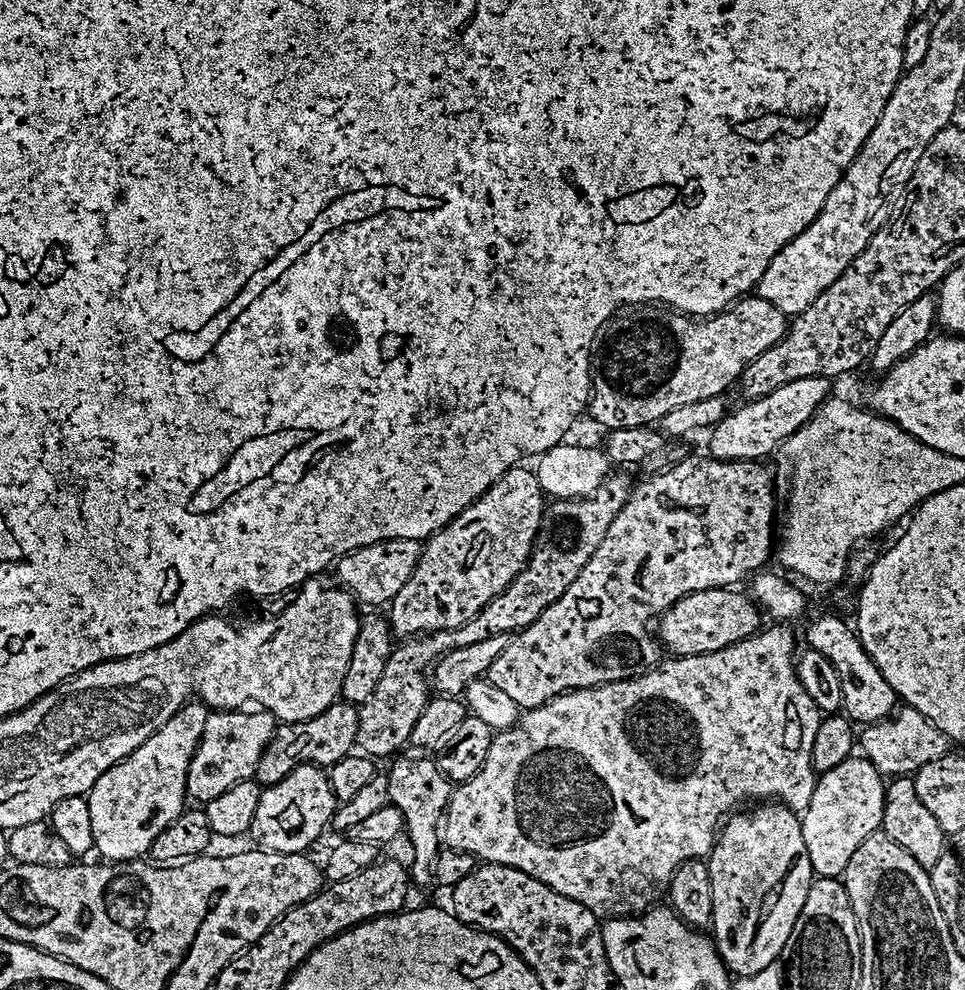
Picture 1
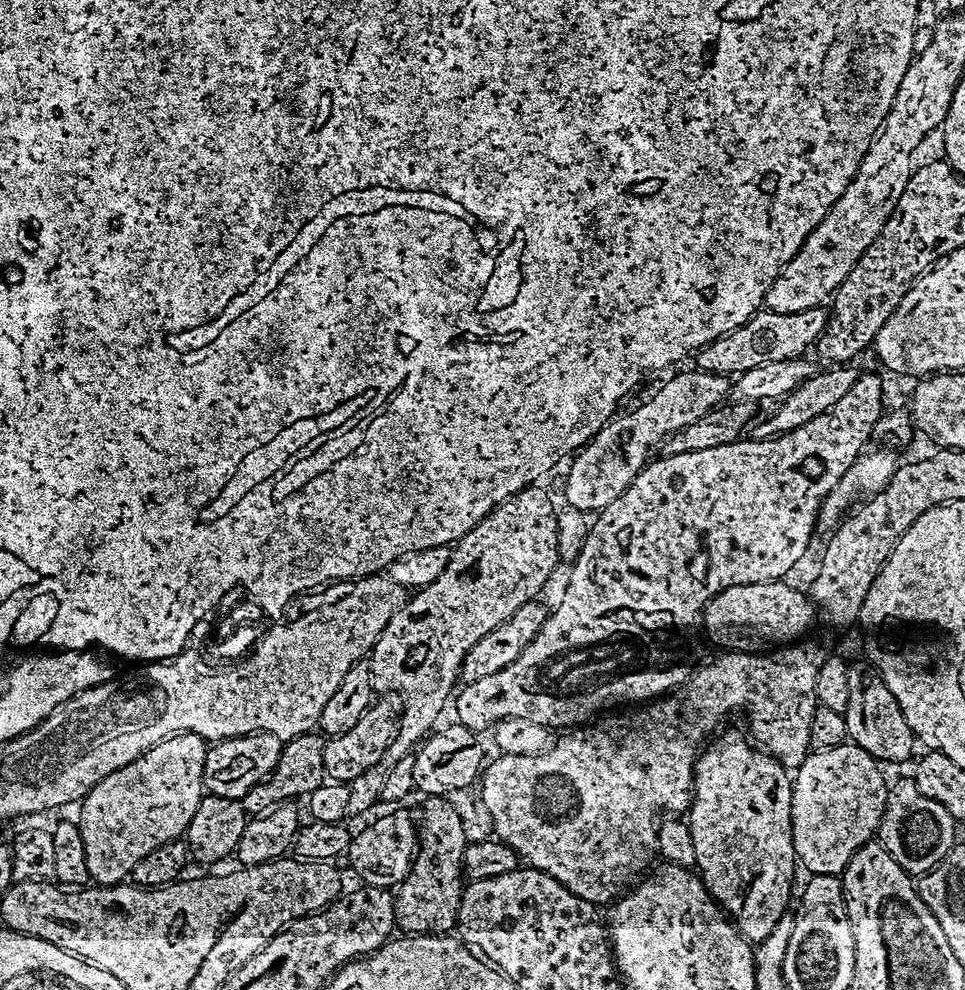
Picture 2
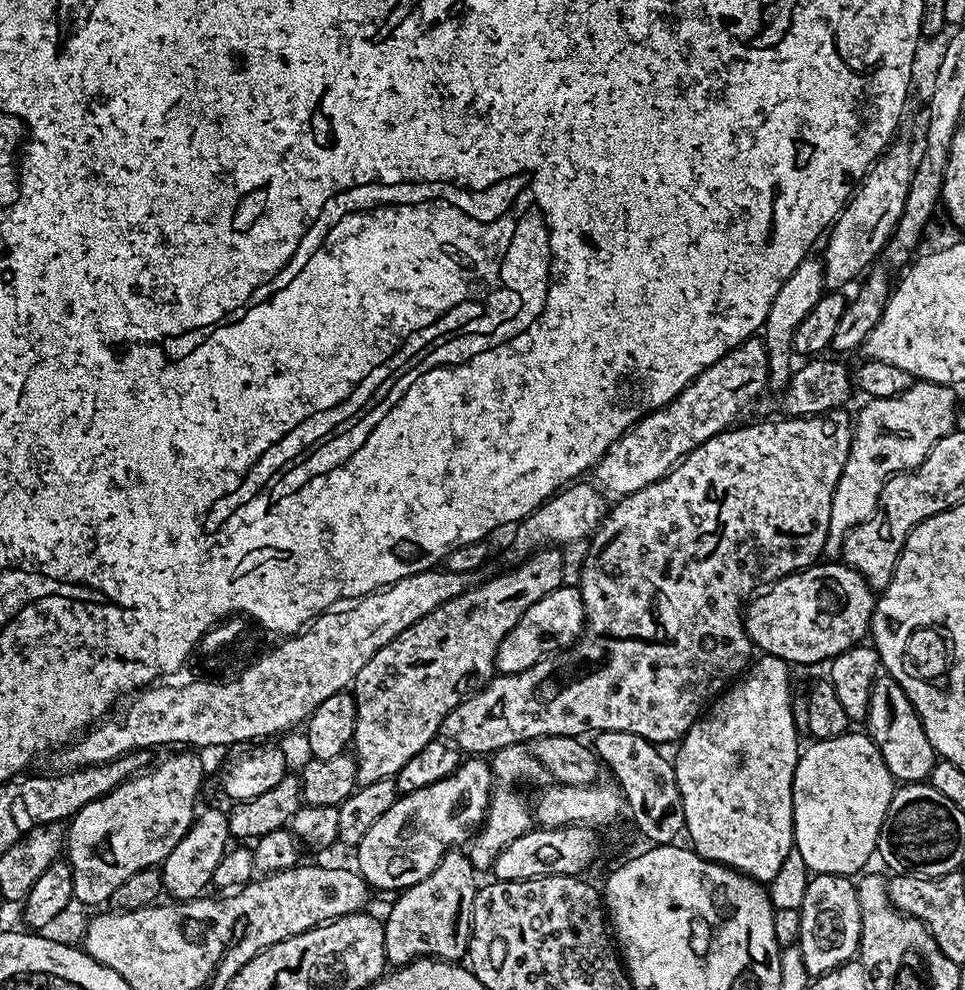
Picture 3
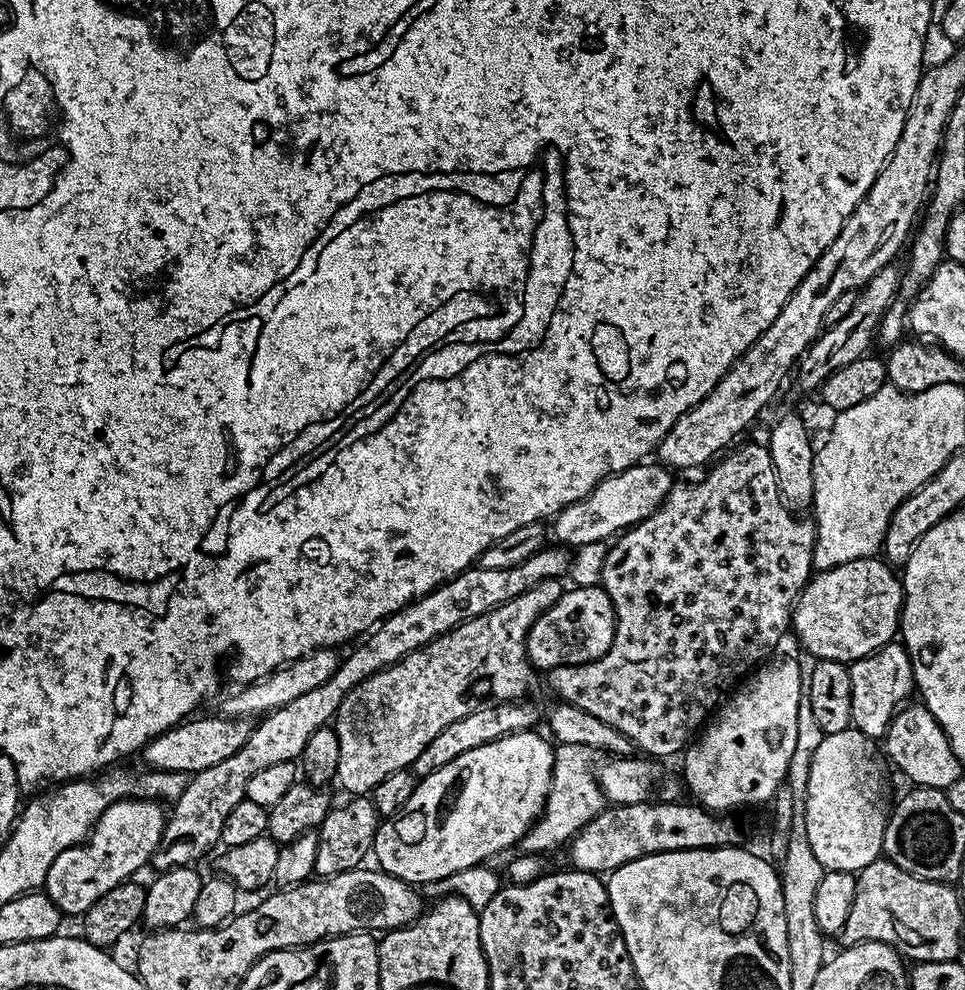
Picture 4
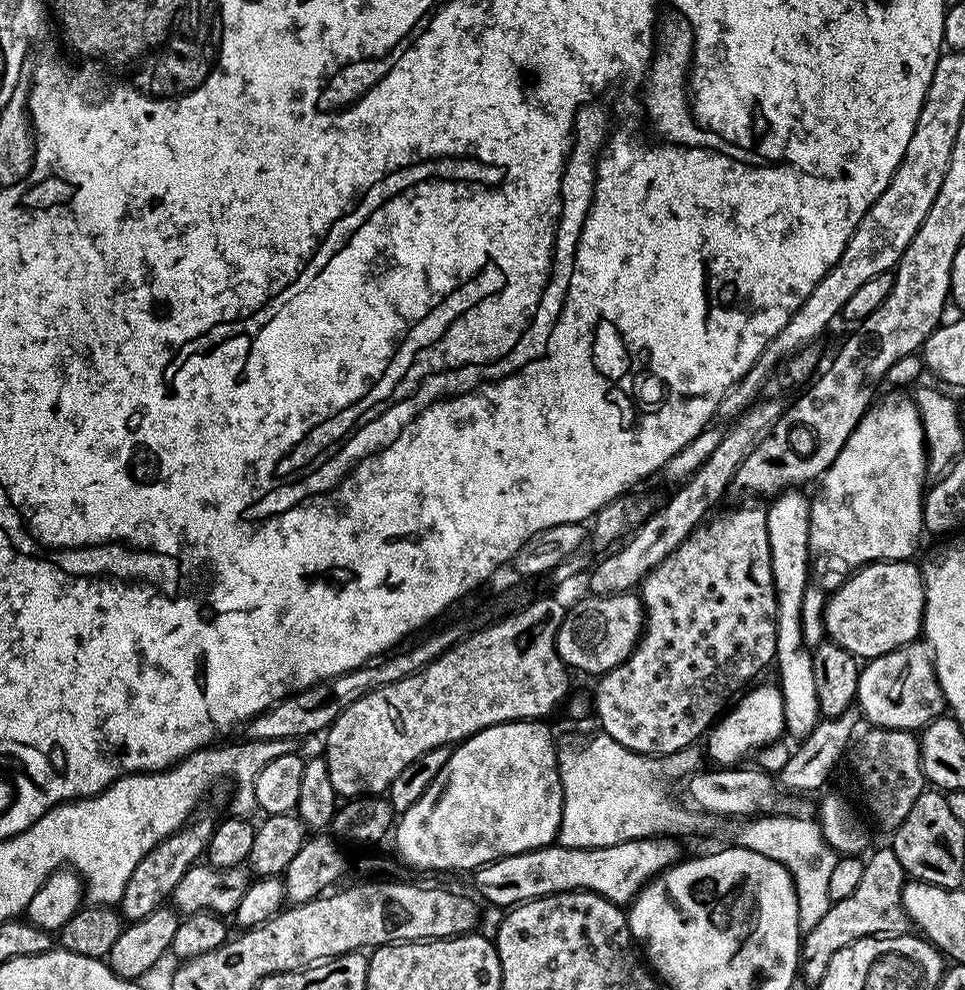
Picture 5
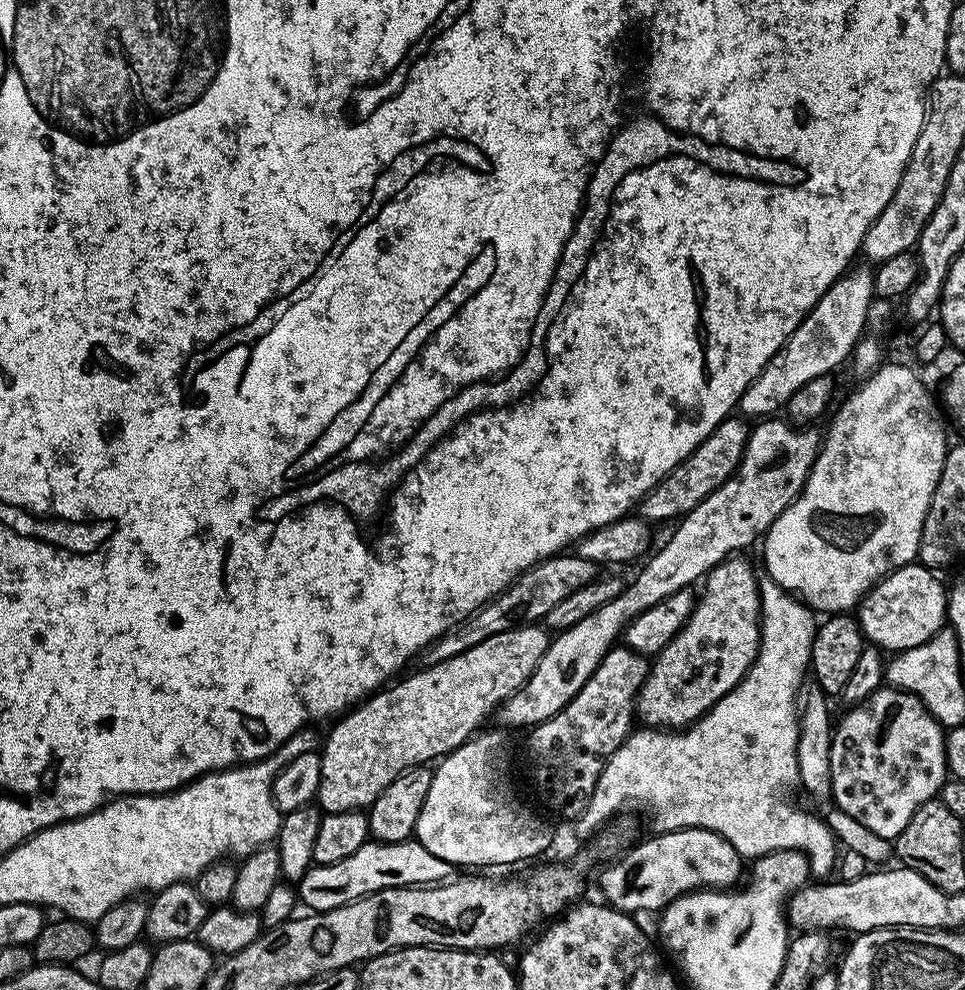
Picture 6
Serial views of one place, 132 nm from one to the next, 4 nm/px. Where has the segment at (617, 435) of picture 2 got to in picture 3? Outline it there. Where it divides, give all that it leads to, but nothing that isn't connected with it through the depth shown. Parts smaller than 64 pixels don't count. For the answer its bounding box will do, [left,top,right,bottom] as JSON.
[594,338,768,498]

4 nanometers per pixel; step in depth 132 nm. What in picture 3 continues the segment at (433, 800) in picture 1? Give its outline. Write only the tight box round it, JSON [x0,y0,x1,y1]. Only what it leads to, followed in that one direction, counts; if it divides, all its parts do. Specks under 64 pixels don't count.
[383,850,478,966]

